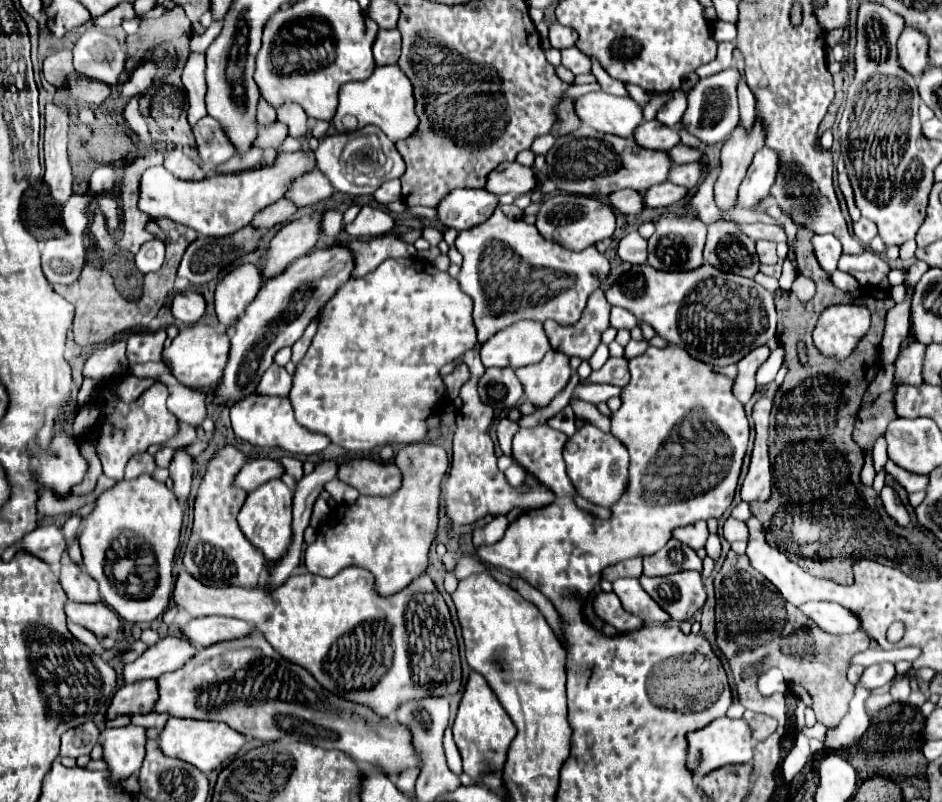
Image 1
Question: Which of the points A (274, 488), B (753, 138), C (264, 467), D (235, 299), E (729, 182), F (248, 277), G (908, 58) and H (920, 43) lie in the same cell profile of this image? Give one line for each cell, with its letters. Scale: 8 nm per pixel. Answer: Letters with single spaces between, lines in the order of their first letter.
A
B E
C
D F
G H

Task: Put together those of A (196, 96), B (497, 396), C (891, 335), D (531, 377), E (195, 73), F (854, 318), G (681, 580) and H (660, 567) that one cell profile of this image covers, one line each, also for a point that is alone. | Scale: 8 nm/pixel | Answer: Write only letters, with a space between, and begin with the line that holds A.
A E
B
C
D
F
G
H

